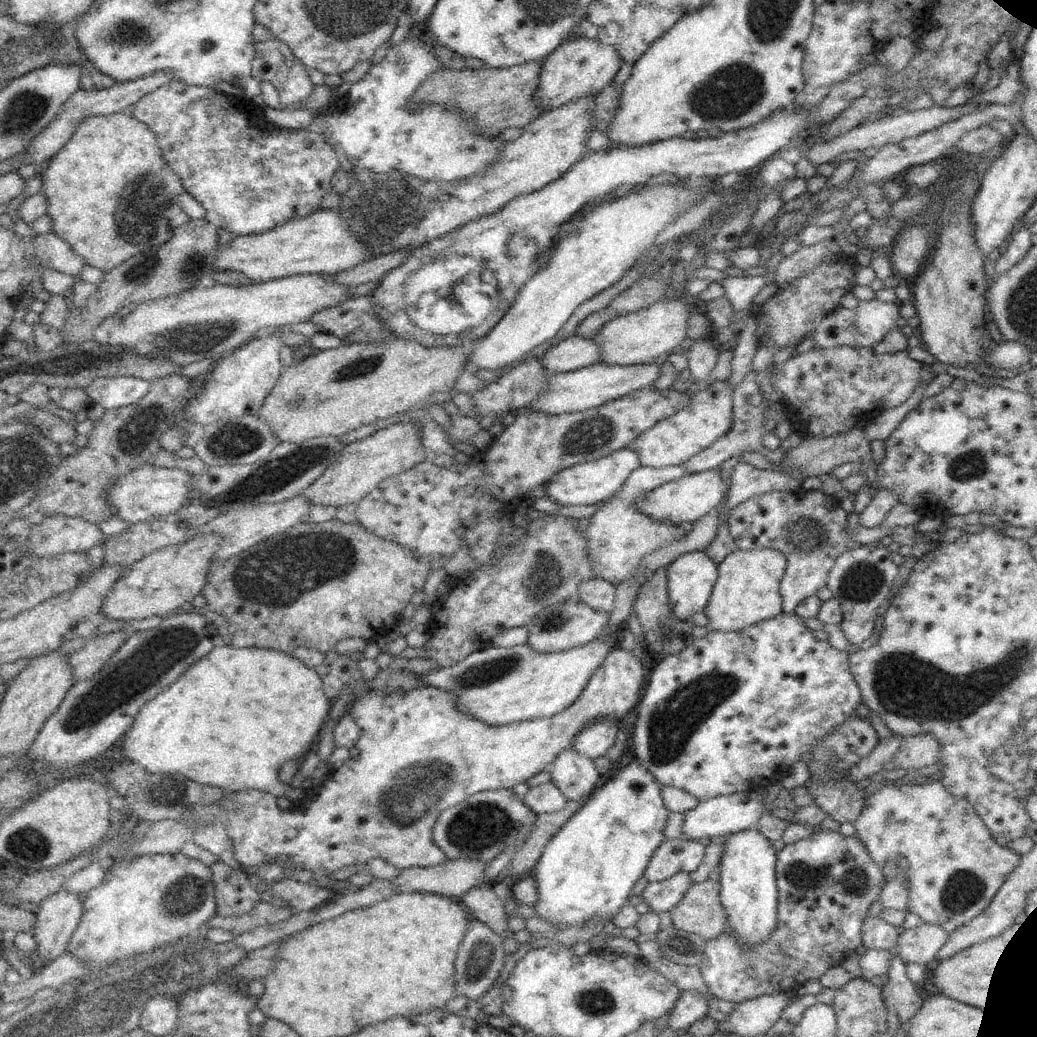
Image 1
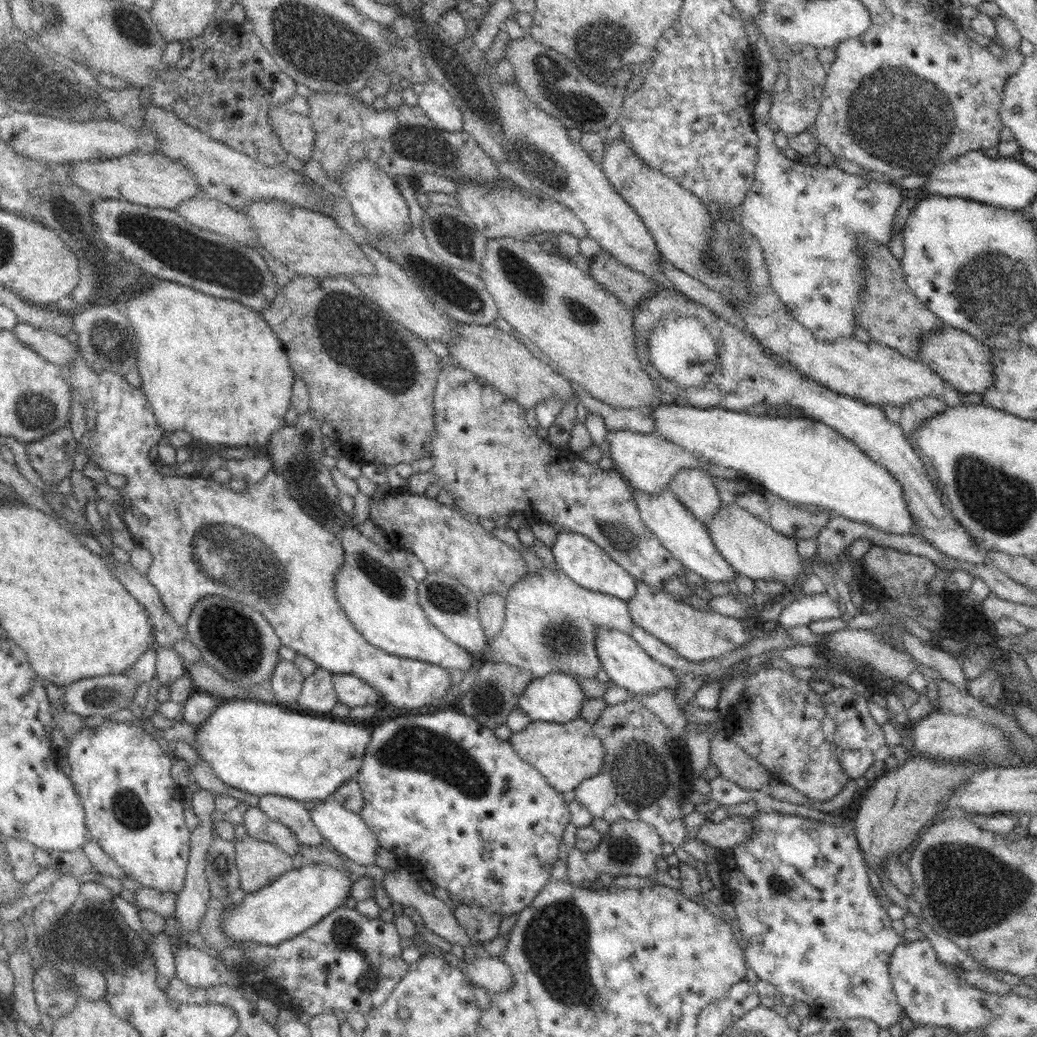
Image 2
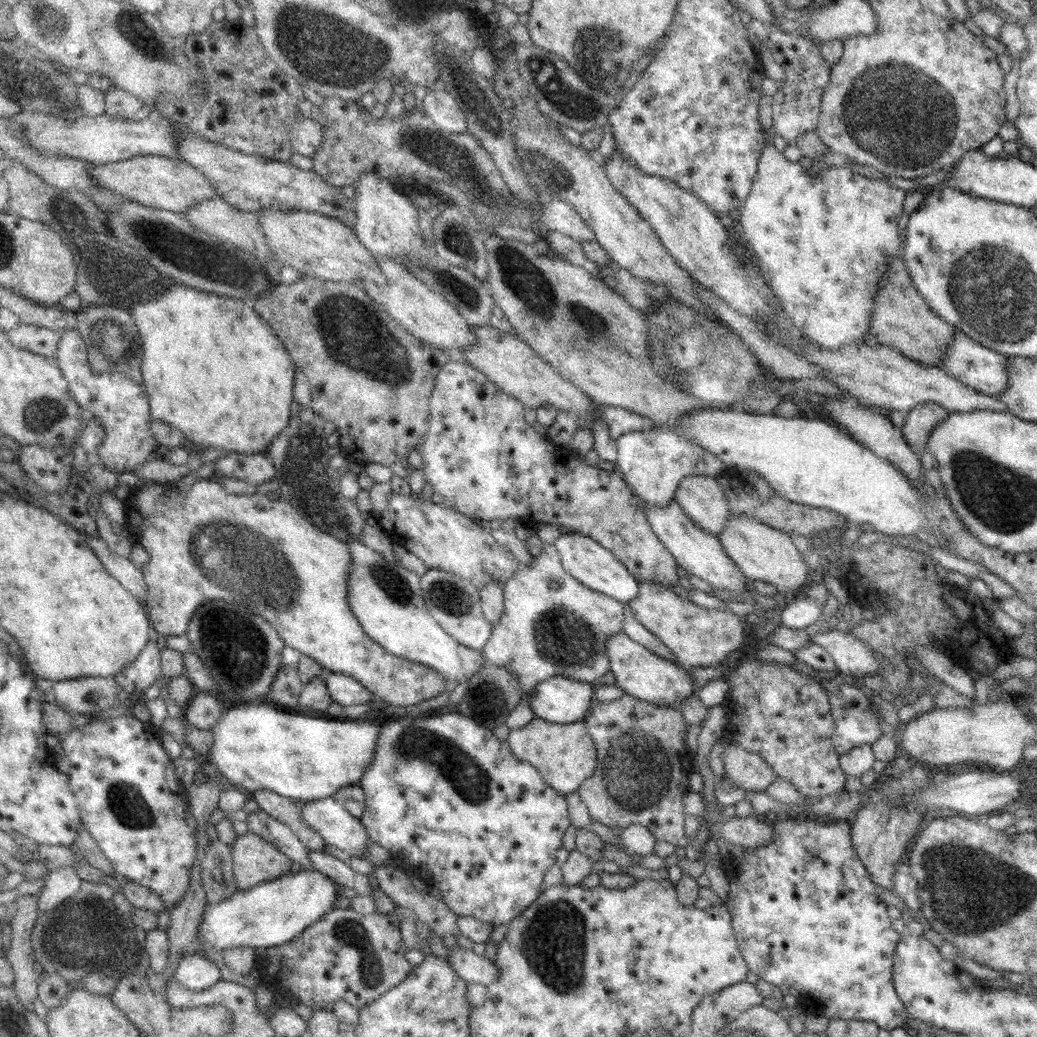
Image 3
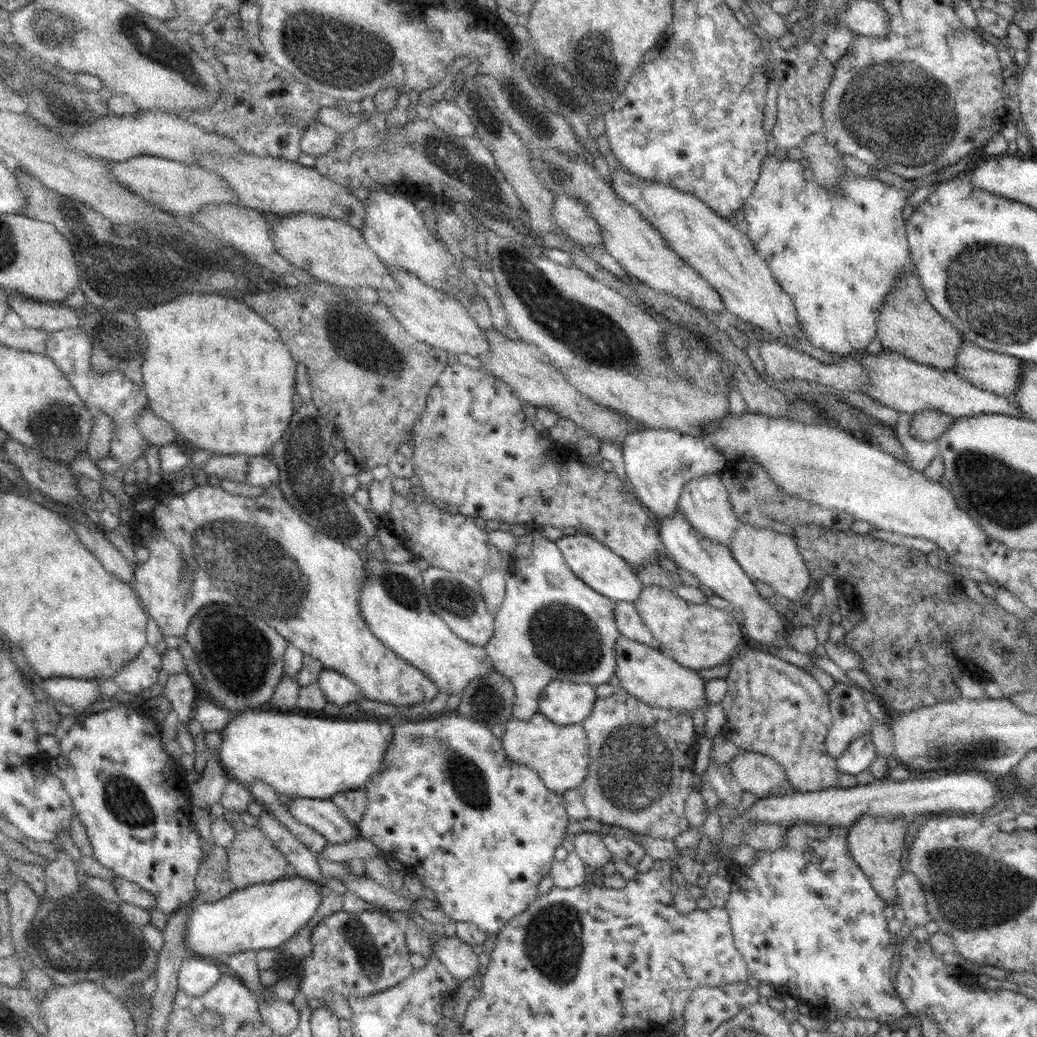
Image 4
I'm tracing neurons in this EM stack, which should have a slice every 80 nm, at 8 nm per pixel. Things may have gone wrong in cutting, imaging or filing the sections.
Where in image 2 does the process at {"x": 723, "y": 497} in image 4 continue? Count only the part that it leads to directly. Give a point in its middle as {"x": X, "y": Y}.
{"x": 695, "y": 489}

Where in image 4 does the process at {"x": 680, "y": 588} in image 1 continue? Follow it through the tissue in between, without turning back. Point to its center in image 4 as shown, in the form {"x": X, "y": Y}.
{"x": 565, "y": 703}

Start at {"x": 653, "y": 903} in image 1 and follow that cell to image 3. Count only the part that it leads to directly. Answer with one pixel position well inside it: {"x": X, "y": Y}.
{"x": 275, "y": 831}

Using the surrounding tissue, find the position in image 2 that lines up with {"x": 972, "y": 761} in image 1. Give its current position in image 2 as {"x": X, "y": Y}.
{"x": 523, "y": 1033}

